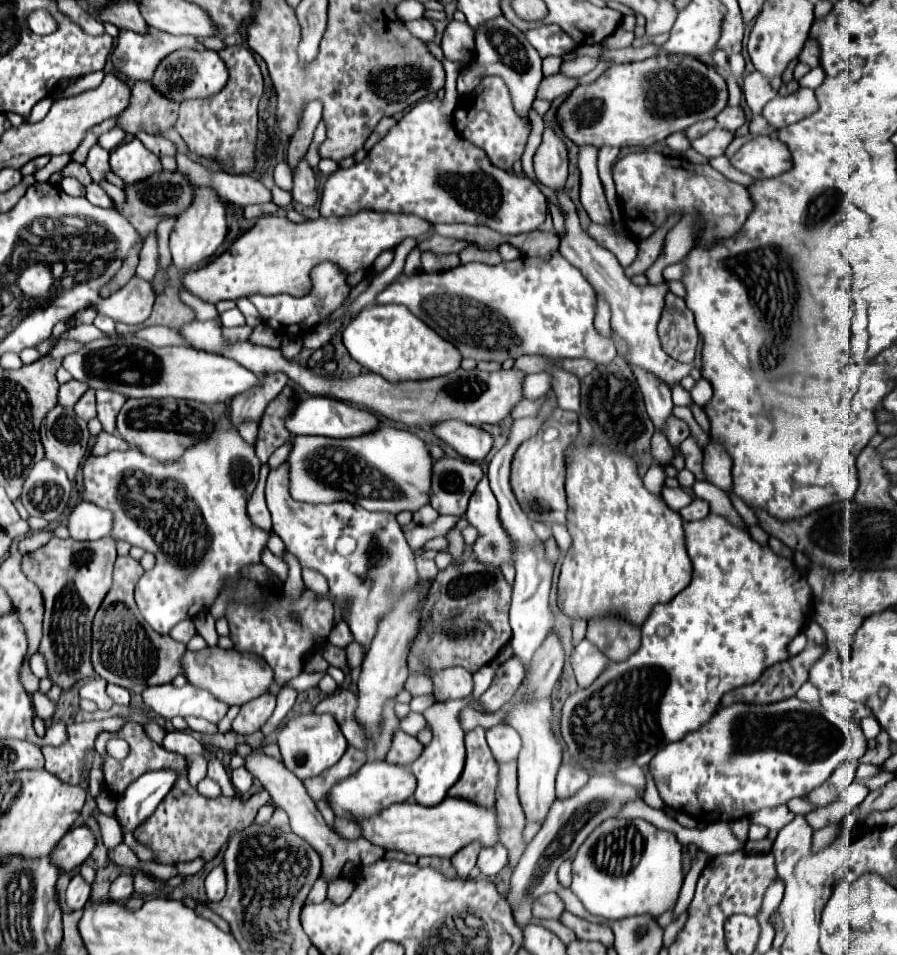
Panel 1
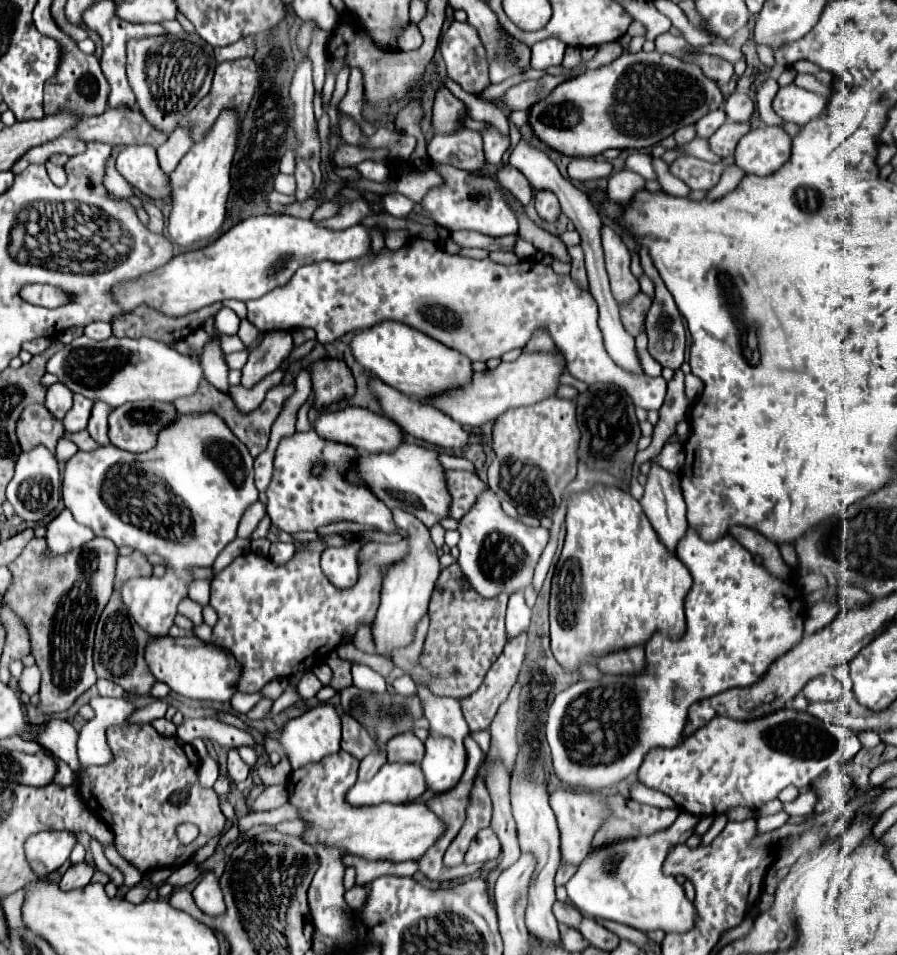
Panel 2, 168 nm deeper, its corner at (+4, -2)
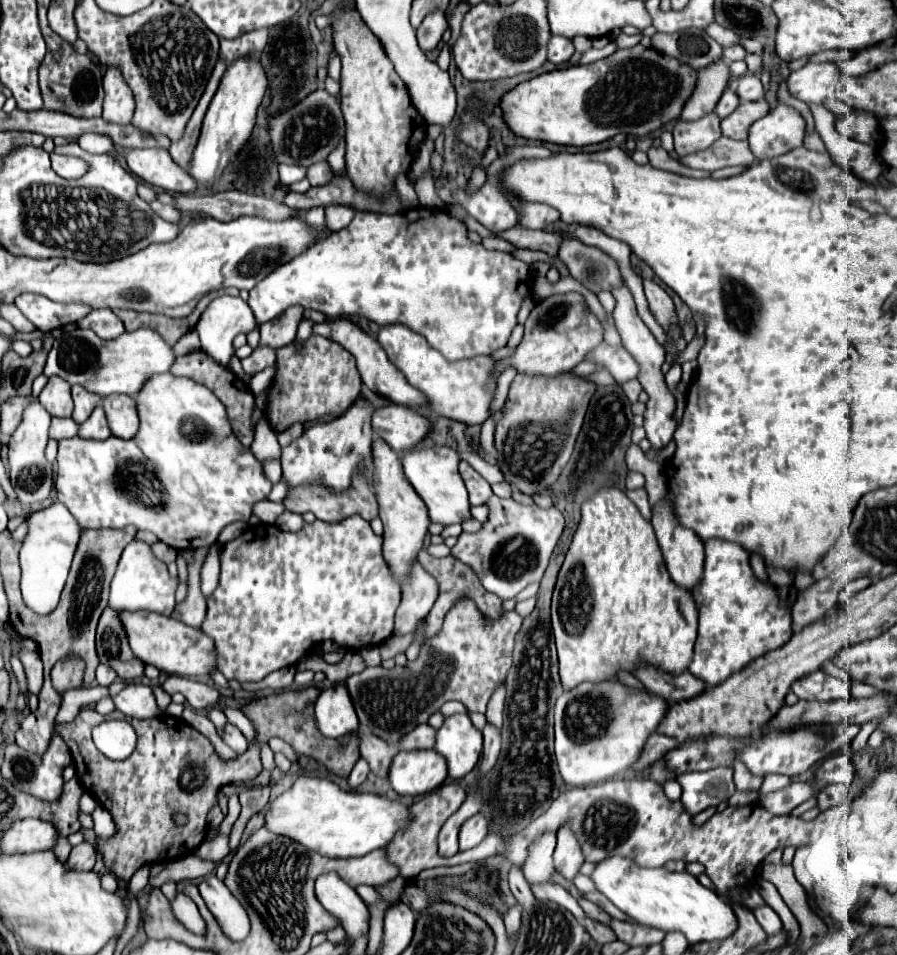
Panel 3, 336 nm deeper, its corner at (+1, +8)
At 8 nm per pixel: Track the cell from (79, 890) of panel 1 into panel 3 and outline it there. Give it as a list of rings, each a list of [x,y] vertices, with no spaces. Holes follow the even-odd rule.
[[[81,842],[79,846],[75,846],[69,854],[67,866],[71,870],[93,870],[95,864],[95,848],[89,842]]]

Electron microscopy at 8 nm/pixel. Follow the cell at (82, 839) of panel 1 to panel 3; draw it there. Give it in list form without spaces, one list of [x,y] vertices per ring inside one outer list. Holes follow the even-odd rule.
[[[17,820],[1,840],[1,848],[5,854],[27,854],[27,852],[43,852],[53,850],[59,840],[59,830],[45,820]]]

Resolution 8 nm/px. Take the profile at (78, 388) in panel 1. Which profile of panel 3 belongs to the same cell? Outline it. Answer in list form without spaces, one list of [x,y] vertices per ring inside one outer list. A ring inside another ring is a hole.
[[[51,376],[43,392],[39,394],[39,402],[51,416],[71,416],[73,400],[71,400],[71,384],[67,384],[59,376]]]

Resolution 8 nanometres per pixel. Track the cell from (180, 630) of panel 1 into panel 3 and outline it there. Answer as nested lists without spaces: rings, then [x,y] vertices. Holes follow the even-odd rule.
[[[195,584],[189,586],[185,602],[183,604],[177,604],[175,606],[175,612],[171,616],[177,618],[179,622],[187,624],[187,626],[201,628],[201,624],[205,622],[205,616],[207,616],[207,600],[201,594],[199,586],[195,586]]]

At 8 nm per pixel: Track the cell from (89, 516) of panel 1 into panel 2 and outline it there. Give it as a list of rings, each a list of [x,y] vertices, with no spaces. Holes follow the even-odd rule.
[[[62,510],[48,526],[46,526],[46,554],[48,558],[58,558],[74,548],[90,542],[94,532],[88,526],[78,524],[68,510]]]

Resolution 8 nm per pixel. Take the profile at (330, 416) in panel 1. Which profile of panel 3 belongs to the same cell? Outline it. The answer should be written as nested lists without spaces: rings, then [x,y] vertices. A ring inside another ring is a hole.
[[[389,404],[373,410],[371,428],[373,434],[391,446],[391,450],[401,454],[427,436],[431,422],[407,406]]]

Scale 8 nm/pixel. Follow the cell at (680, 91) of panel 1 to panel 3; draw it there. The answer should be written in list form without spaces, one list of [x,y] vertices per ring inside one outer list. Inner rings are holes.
[[[637,44],[587,66],[557,68],[521,82],[501,98],[501,108],[517,136],[561,146],[589,146],[621,132],[645,136],[677,120],[695,90],[695,80],[697,70]]]

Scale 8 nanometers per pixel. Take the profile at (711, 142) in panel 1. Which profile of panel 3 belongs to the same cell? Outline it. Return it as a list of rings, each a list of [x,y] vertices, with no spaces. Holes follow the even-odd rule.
[[[765,100],[751,102],[751,104],[739,104],[733,114],[721,120],[721,132],[727,138],[733,140],[747,140],[747,130],[749,126],[763,118],[769,112],[769,104]]]

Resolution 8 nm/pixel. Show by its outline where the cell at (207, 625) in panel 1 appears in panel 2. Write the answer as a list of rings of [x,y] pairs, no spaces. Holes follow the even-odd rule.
[[[188,596],[180,602],[178,612],[180,612],[180,614],[184,614],[184,616],[188,616],[194,624],[202,624],[202,606],[200,606],[198,602],[190,600]]]

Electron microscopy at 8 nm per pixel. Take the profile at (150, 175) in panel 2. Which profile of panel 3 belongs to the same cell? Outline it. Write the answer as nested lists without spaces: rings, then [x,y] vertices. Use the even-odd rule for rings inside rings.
[[[133,148],[125,154],[129,170],[151,186],[167,192],[187,194],[197,188],[195,180],[177,166],[163,148]]]

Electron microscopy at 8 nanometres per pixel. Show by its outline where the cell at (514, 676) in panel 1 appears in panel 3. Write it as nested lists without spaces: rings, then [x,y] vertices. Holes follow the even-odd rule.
[[[461,600],[447,614],[443,632],[421,648],[415,662],[407,662],[405,668],[395,666],[393,670],[381,666],[367,668],[345,682],[359,716],[359,728],[395,746],[403,734],[427,722],[445,700],[459,700],[467,712],[485,712],[495,688],[505,684],[511,670],[515,636],[521,624],[523,616],[517,612],[505,612],[503,618],[487,624],[471,600]]]

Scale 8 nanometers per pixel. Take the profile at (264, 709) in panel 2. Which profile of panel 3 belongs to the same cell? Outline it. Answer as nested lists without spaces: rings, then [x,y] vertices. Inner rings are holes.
[[[289,666],[289,668],[281,668],[277,672],[271,672],[269,676],[265,676],[261,682],[259,682],[259,688],[269,688],[269,690],[287,690],[293,686],[293,676],[295,676],[295,668]]]

